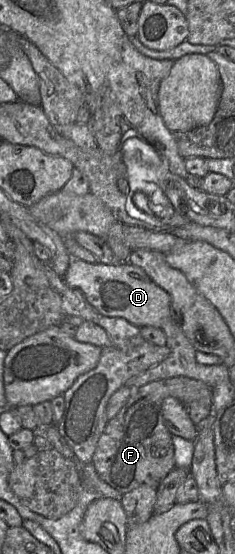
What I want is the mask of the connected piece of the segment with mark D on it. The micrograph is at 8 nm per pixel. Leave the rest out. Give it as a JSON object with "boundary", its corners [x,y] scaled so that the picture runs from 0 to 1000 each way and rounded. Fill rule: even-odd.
{"boundary":[[[306,466],[268,504],[302,520],[336,522],[438,570],[523,574],[583,590],[660,592],[685,592],[698,581],[736,574],[719,531],[574,478],[460,478],[430,473],[387,477]]]}

